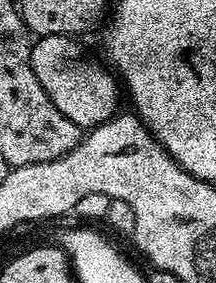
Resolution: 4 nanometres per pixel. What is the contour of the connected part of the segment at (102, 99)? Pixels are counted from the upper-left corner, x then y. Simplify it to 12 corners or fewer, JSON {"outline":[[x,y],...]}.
{"outline":[[68,34],[38,37],[31,68],[82,128],[118,113],[119,82]]}

